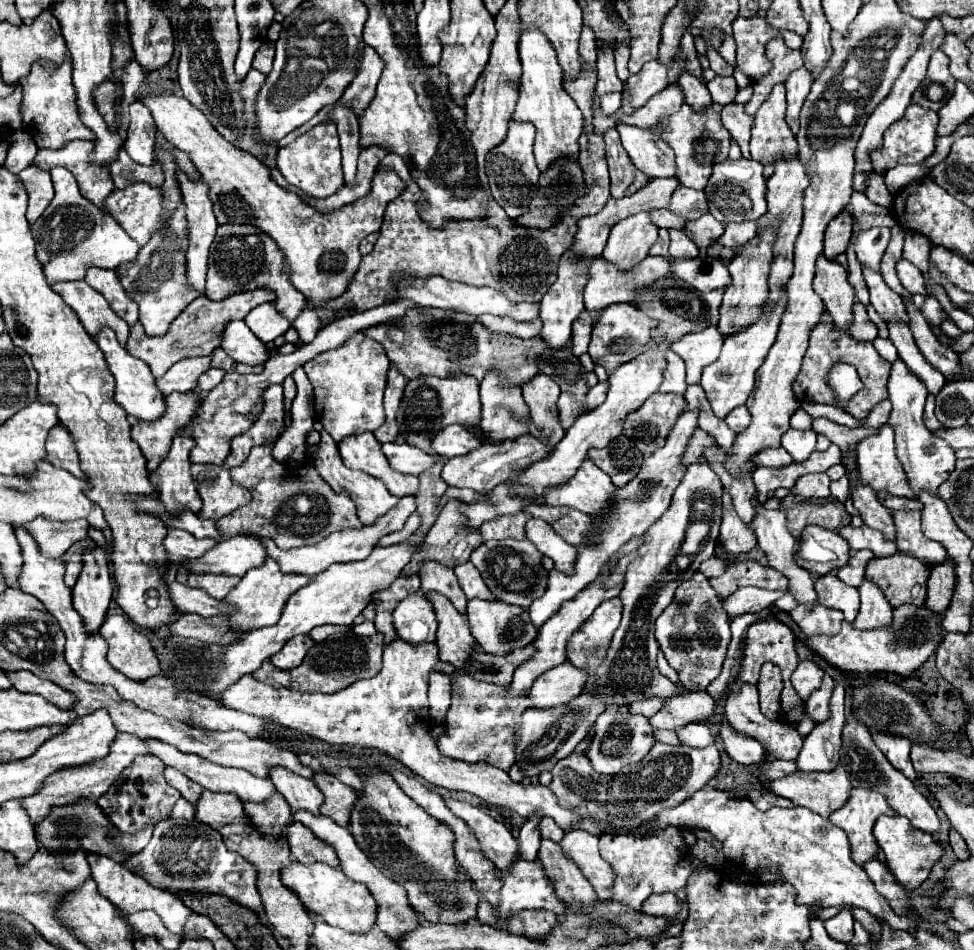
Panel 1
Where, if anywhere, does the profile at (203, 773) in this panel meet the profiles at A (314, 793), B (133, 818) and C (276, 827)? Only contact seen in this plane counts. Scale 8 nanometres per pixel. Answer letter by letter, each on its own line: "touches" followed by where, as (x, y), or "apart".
A: touches (273, 784)
B: touches (158, 758)
C: touches (260, 803)

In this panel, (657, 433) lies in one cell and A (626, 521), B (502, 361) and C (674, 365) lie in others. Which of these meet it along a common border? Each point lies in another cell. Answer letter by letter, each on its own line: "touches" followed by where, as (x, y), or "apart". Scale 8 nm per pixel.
A: touches (668, 434)
B: apart
C: touches (670, 392)

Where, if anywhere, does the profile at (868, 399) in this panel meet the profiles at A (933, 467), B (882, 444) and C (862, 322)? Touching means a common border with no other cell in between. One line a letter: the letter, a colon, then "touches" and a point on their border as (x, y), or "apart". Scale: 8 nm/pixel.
A: touches (887, 381)
B: apart
C: touches (858, 340)

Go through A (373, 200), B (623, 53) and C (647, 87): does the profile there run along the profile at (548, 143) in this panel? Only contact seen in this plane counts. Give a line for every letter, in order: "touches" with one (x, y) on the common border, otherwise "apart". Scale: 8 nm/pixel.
A: apart
B: apart
C: apart

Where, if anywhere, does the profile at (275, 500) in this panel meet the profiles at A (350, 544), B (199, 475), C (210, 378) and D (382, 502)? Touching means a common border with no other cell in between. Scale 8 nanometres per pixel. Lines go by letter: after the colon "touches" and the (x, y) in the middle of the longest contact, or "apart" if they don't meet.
A: touches (310, 544)
B: touches (243, 488)
C: apart
D: touches (340, 493)

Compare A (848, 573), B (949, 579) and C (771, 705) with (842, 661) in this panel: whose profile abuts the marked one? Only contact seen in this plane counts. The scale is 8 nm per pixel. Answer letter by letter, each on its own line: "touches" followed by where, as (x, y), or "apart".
A: apart
B: touches (929, 609)
C: apart

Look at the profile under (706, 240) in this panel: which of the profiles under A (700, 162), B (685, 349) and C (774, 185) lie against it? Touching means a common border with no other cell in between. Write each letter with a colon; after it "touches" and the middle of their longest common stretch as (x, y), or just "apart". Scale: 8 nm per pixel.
A: apart
B: apart
C: apart

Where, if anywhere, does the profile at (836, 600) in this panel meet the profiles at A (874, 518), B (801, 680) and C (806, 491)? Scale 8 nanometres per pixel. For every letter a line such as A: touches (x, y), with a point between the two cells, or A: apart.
A: apart
B: apart
C: apart

